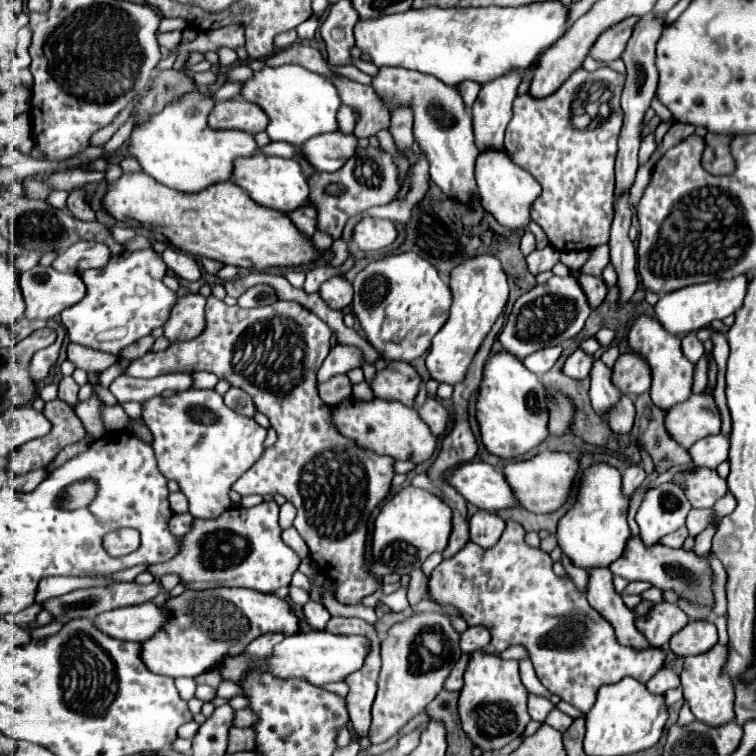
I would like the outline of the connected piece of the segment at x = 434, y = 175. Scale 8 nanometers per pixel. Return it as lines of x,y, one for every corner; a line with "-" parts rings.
389,66
379,68
379,72
373,76
371,86
385,102
389,112
399,106
409,106
413,110
413,136
429,162
431,180
447,196
455,196
459,202
467,204
471,200
471,194
477,190
473,170
479,150
473,138
471,114
467,112
459,90
455,86
445,86
439,78
433,78
429,74

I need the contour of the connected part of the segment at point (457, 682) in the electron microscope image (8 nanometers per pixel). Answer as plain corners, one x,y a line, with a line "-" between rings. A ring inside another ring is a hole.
463,654
463,656
455,662
455,666
453,666
453,670
451,670
451,674
449,674
447,682
445,682
445,688
447,688
447,690
457,690
457,692
459,692
459,690
463,688
463,674
465,674
467,662
469,662
469,654

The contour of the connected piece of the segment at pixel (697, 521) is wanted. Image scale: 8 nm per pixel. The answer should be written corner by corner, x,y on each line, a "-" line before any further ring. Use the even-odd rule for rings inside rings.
691,509
686,518
689,536
697,536
713,521
713,518
711,509

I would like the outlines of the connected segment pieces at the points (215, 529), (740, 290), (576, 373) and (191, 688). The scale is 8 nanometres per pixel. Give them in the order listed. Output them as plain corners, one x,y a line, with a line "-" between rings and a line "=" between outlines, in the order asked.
271,500
253,508
229,508
215,520
195,520
193,530
183,536
181,552
169,562
153,564
149,572
153,576
175,572
189,590
243,586
269,594
281,586
289,586
301,558
283,544
277,518
279,506
=
735,276
731,280
707,282
701,286
685,286
685,290
673,290
673,294
663,294
659,298
659,302
653,306
655,318
671,334
681,336
687,332
697,332
701,328
707,328
713,320
723,320
725,316
735,314
743,304
745,292
747,292
745,276
=
577,348
565,362
563,366
563,372
569,376
569,378
575,378
575,380
585,380
589,376
589,370
593,366
593,356
583,352
581,348
=
175,678
175,686
177,686
183,700
191,700
195,696
197,684
193,678

